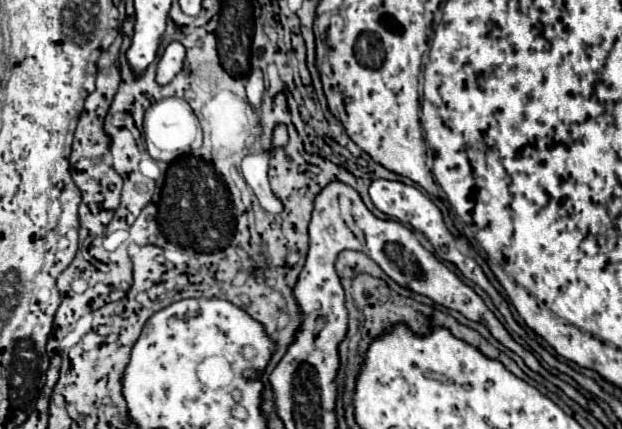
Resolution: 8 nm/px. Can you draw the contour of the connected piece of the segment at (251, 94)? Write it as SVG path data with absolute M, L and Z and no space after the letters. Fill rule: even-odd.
M253 71L253 73L249 75L249 81L247 81L247 97L249 97L249 103L259 109L259 107L261 107L263 93L265 93L263 73L261 73L261 71Z

